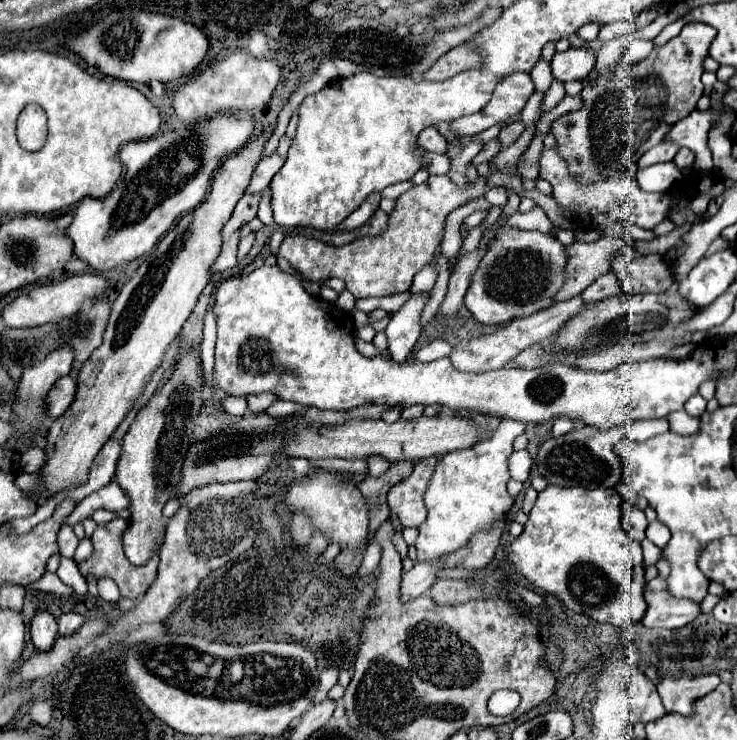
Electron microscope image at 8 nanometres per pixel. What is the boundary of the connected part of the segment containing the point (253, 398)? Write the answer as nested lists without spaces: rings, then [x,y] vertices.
[[[250,394],[246,396],[250,412],[264,412],[276,400],[274,394]]]

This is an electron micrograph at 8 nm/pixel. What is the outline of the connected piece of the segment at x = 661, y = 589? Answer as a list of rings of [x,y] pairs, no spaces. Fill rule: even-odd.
[[[664,576],[650,580],[648,592],[652,592],[652,606],[648,604],[648,624],[652,626],[646,628],[682,628],[702,614],[700,602],[672,596]]]

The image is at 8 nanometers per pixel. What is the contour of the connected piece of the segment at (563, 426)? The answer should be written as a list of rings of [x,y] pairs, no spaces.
[[[554,420],[554,426],[552,426],[552,438],[558,438],[558,436],[568,434],[572,428],[576,428],[576,424],[572,424],[572,420]]]

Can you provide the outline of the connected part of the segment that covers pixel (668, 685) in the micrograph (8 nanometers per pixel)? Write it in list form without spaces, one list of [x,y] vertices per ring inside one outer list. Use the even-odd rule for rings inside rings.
[[[718,674],[678,678],[678,680],[660,680],[658,694],[666,712],[678,712],[682,716],[692,716],[692,706],[702,700],[712,688],[720,684]]]

